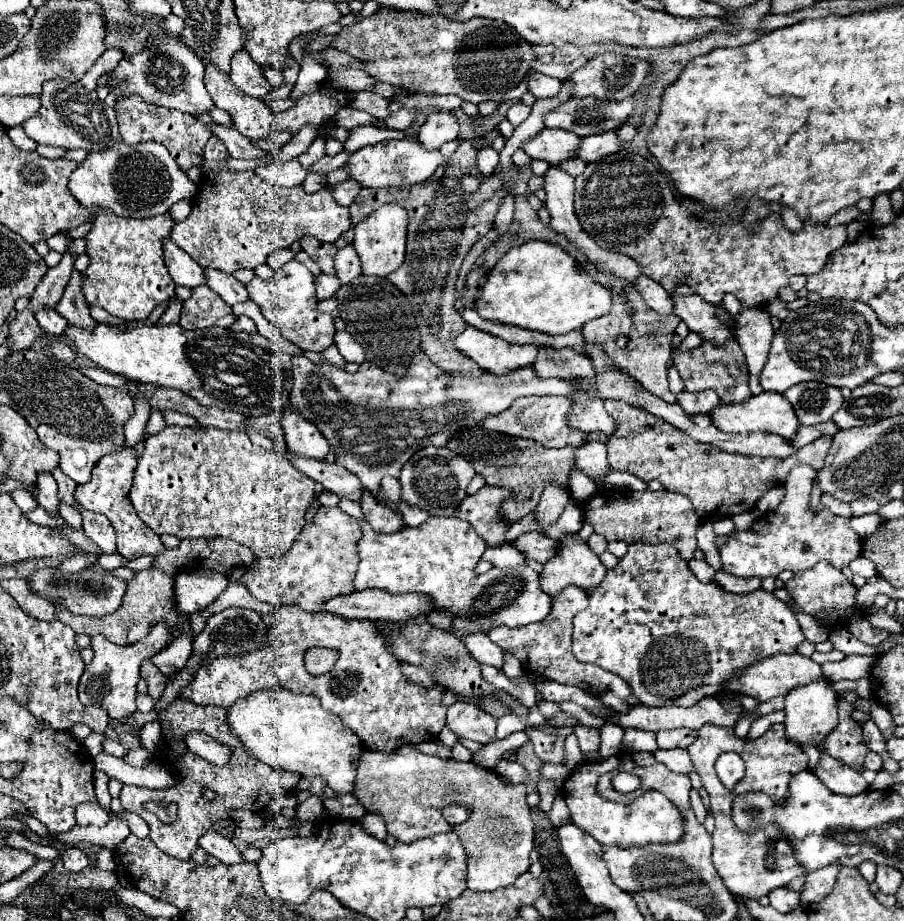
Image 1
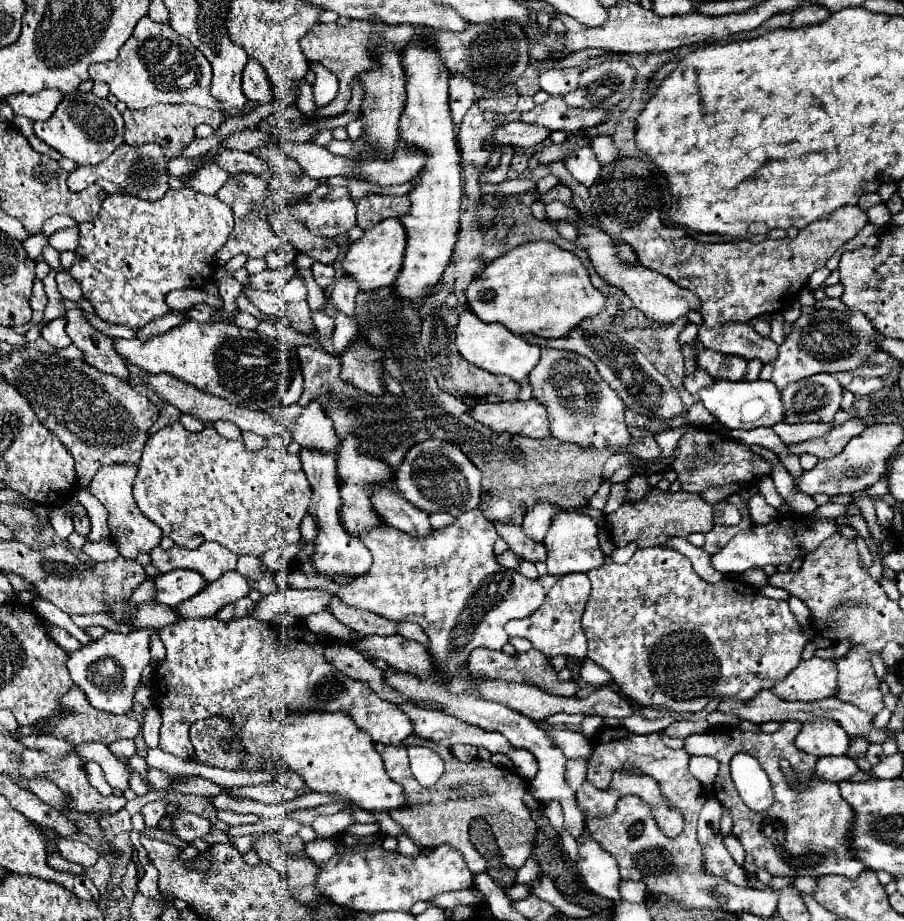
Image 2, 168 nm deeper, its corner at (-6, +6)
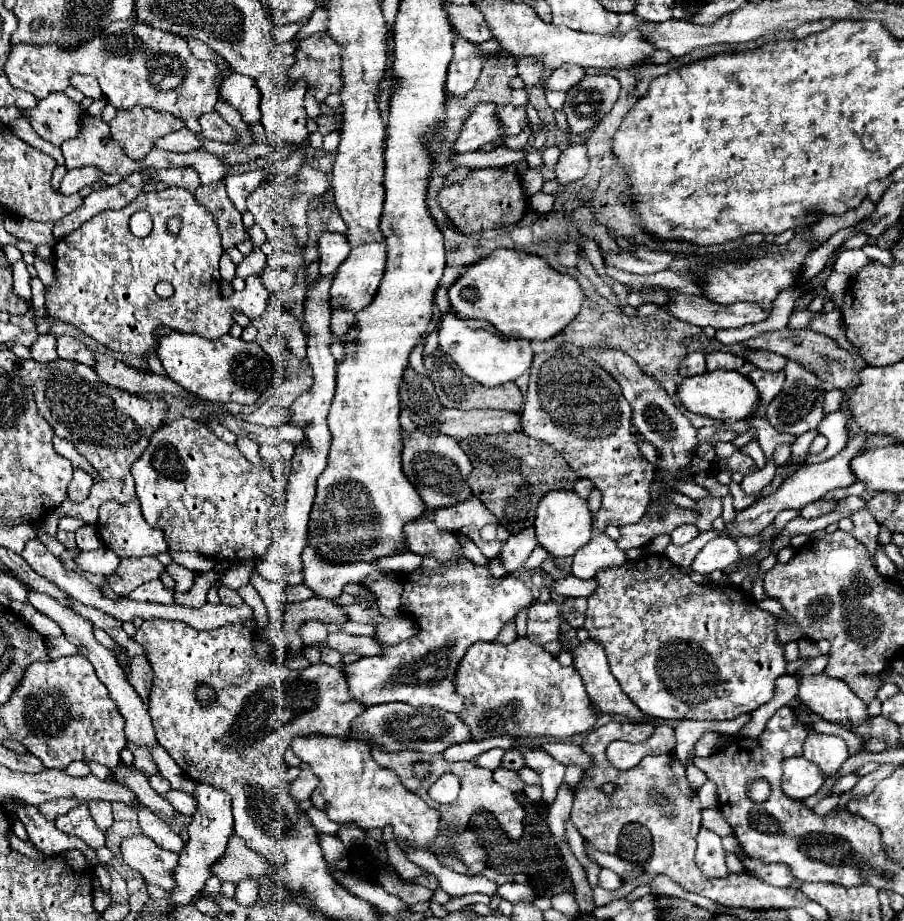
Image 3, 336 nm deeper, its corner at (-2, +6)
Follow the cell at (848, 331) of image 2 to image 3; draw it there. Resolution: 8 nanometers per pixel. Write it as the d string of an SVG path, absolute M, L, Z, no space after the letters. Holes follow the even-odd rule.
M755 369L747 377L755 383L759 395L763 397L761 405L767 405L783 389L786 380L785 371L763 371L763 369Z

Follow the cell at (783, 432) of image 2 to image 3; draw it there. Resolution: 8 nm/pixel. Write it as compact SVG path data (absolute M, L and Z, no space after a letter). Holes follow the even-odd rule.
M789 443L779 445L779 447L775 449L775 453L773 453L773 459L775 459L775 465L777 465L777 467L783 465L783 463L787 463L789 457L791 457L791 445L789 445Z

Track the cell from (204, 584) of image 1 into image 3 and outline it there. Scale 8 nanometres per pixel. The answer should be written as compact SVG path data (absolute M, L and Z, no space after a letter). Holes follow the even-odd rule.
M153 579L149 583L139 585L135 591L131 591L129 599L135 601L153 601L153 603L173 603L175 601L175 591L165 587L161 579Z

